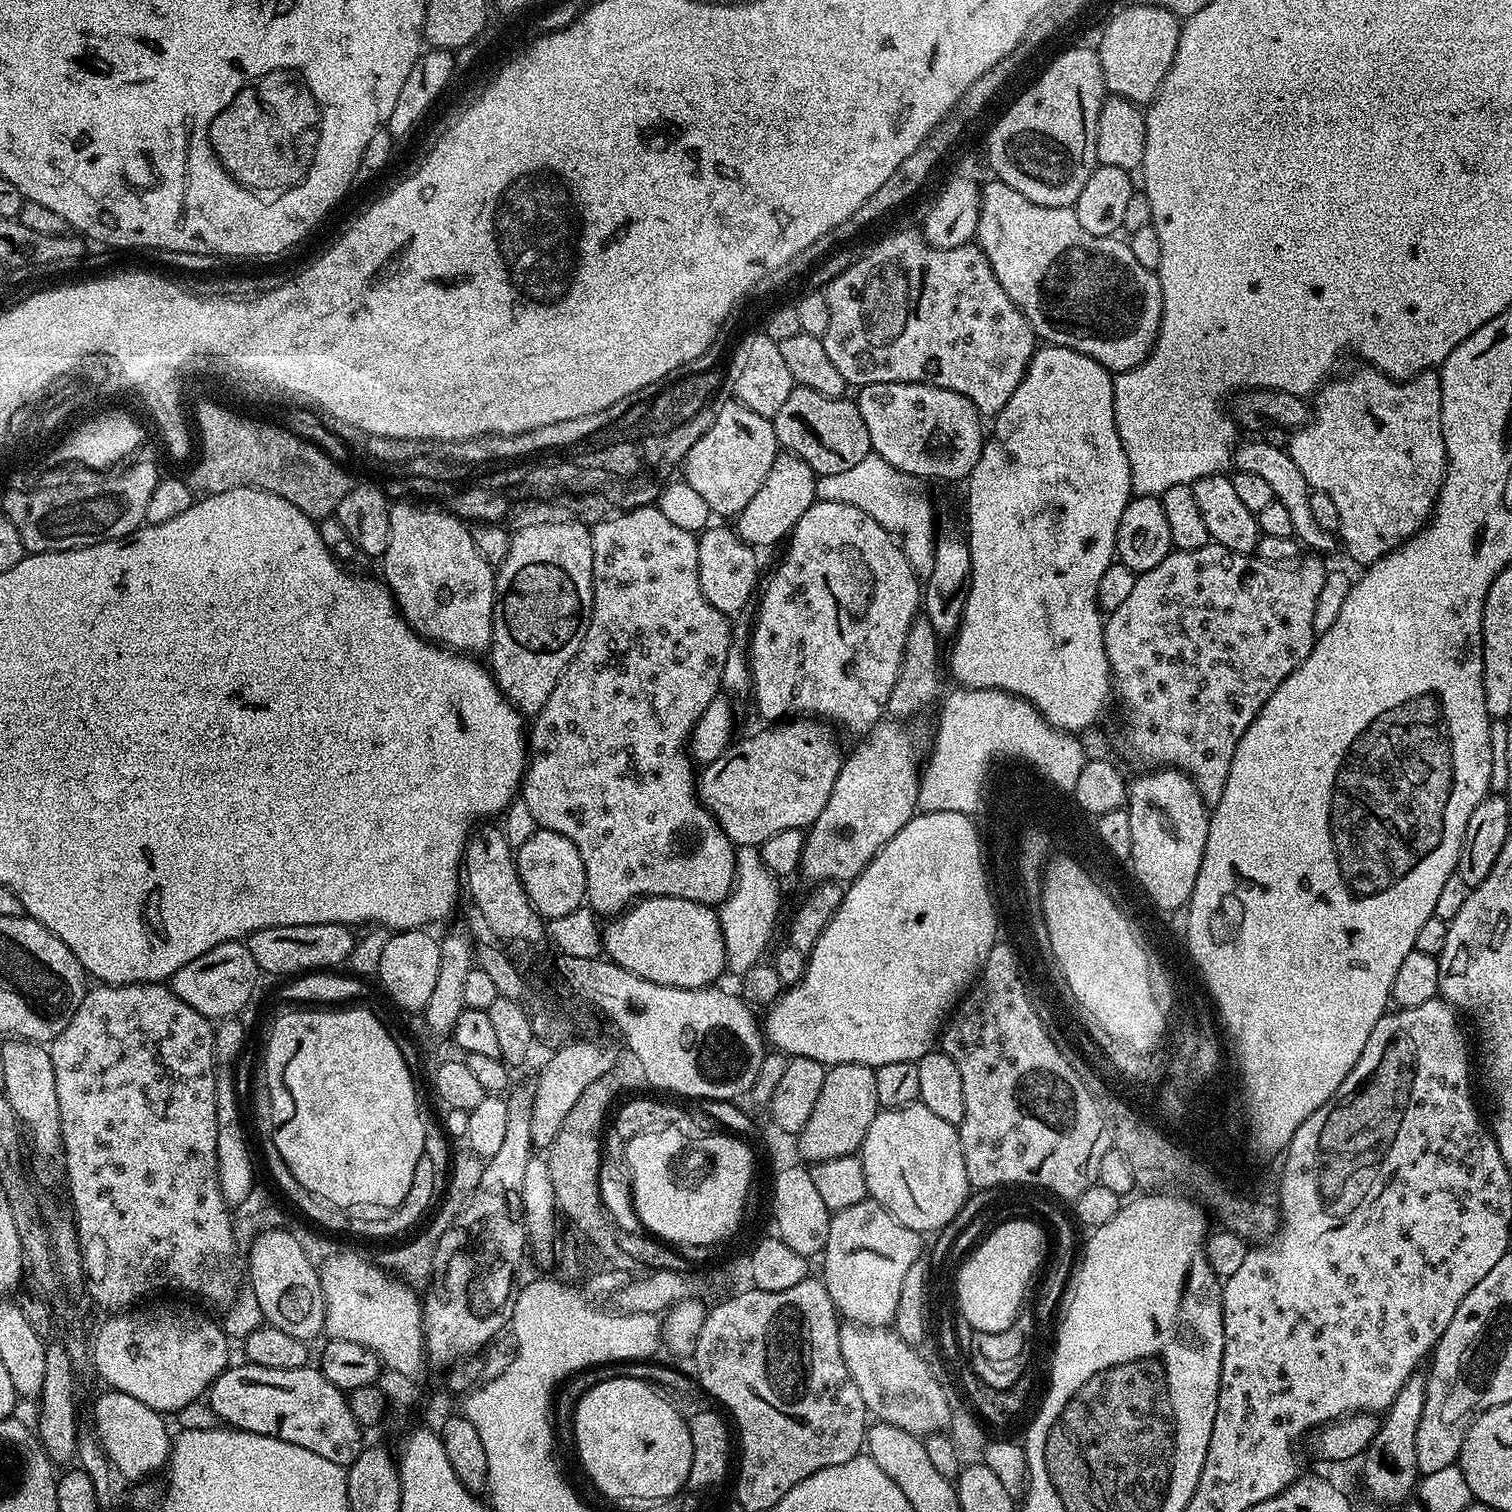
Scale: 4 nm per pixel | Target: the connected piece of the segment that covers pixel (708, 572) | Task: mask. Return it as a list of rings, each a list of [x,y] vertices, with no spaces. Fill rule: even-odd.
[[[708,526],[698,536],[698,582],[702,586],[702,594],[706,594],[706,602],[710,602],[710,606],[714,606],[714,610],[721,612],[723,616],[729,618],[735,617],[735,612],[740,612],[748,603],[753,603],[752,591],[756,588],[756,556],[757,549],[751,544],[747,544],[745,540],[741,540],[731,527],[714,528]]]

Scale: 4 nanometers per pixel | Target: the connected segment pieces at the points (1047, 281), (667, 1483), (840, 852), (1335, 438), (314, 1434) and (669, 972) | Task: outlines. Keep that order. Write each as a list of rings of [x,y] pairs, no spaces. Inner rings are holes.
[[[995,178],[989,180],[988,185],[983,185],[980,188],[980,217],[974,240],[986,254],[1002,290],[1006,290],[1006,294],[1010,294],[1012,301],[1019,306],[1024,317],[1028,320],[1028,325],[1032,327],[1032,331],[1036,333],[1037,337],[1048,346],[1078,350],[1082,354],[1094,358],[1103,368],[1116,374],[1134,370],[1139,364],[1143,364],[1144,359],[1150,355],[1152,349],[1157,347],[1160,335],[1160,319],[1164,307],[1162,306],[1162,286],[1159,275],[1156,272],[1146,270],[1146,266],[1141,266],[1138,258],[1134,258],[1134,250],[1130,250],[1130,246],[1123,239],[1116,240],[1120,238],[1115,235],[1095,236],[1089,234],[1082,227],[1082,222],[1078,222],[1076,213],[1072,208],[1038,206],[1038,202],[1030,202],[1030,198],[1022,198],[1022,194],[1018,194],[1018,190],[1010,190],[1010,186],[1006,186],[1002,181]]]
[[[634,1378],[598,1382],[576,1404],[576,1452],[584,1472],[608,1500],[663,1496],[676,1485],[685,1487],[692,1446],[688,1421],[667,1395]]]
[[[880,722],[871,729],[872,732],[852,753],[847,753],[846,759],[841,763],[840,773],[834,782],[834,790],[830,790],[830,798],[826,798],[826,806],[822,806],[822,814],[818,814],[818,818],[807,829],[804,838],[804,849],[800,855],[799,871],[813,872],[820,882],[851,882],[868,867],[868,863],[874,859],[877,852],[886,846],[886,842],[890,842],[890,838],[894,838],[894,834],[898,834],[898,830],[902,830],[902,826],[906,826],[906,822],[910,822],[912,817],[917,815],[918,809],[916,799],[918,798],[918,790],[920,789],[920,778],[922,775],[921,761],[916,761],[916,736],[904,724],[884,724]]]
[[[1375,367],[1365,369],[1341,380],[1329,379],[1315,393],[1316,401],[1311,401],[1310,422],[1295,429],[1286,445],[1286,451],[1294,460],[1294,466],[1302,470],[1302,478],[1306,478],[1309,489],[1327,494],[1333,500],[1340,519],[1339,543],[1342,548],[1344,544],[1349,558],[1359,566],[1378,562],[1424,527],[1435,507],[1448,466],[1442,434],[1439,375],[1429,370],[1410,380],[1398,381]]]
[[[241,1362],[237,1368],[229,1366],[224,1369],[224,1373],[212,1383],[206,1400],[224,1419],[221,1421],[233,1430],[262,1434],[302,1446],[306,1450],[314,1450],[314,1454],[322,1454],[322,1458],[330,1458],[330,1462],[341,1466],[354,1463],[362,1447],[362,1427],[352,1413],[349,1397],[334,1382],[326,1379],[316,1366],[305,1366],[298,1370],[270,1370],[266,1366]]]
[[[649,896],[633,903],[623,915],[609,924],[612,925],[609,928],[607,925],[602,936],[602,948],[607,959],[638,978],[646,978],[650,982],[671,988],[707,988],[715,985],[720,975],[725,975],[724,943],[720,917],[715,907],[686,898]]]

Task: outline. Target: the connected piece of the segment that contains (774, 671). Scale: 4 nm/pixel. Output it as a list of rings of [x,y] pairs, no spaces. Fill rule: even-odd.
[[[817,500],[810,506],[810,510],[806,510],[806,514],[802,514],[802,518],[798,518],[787,544],[788,553],[785,554],[784,561],[777,566],[776,573],[769,578],[761,598],[759,595],[760,609],[756,612],[756,625],[753,623],[750,628],[751,691],[754,696],[756,692],[756,708],[768,719],[768,722],[780,722],[785,718],[795,717],[797,714],[815,714],[817,717],[827,718],[832,722],[841,720],[844,724],[875,725],[883,717],[880,715],[885,715],[890,690],[894,690],[894,682],[900,673],[900,663],[904,657],[908,630],[913,620],[916,619],[918,609],[922,604],[921,581],[914,574],[910,562],[906,562],[906,554],[902,554],[900,545],[892,539],[890,534],[886,534],[886,530],[882,530],[882,526],[878,526],[878,522],[874,522],[874,518],[870,518],[870,514],[858,510],[858,506]]]

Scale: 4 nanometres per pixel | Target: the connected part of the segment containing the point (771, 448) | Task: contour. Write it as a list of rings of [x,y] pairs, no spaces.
[[[731,403],[722,405],[712,425],[693,439],[692,448],[684,457],[682,476],[702,494],[713,514],[735,518],[746,502],[758,494],[758,486],[766,482],[766,474],[770,474],[770,466],[774,466],[778,455],[778,445],[769,417],[754,414],[742,403]]]

